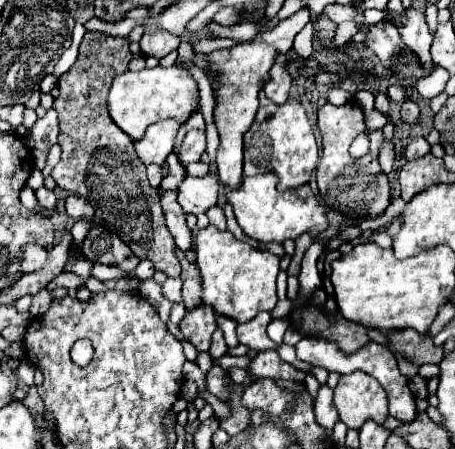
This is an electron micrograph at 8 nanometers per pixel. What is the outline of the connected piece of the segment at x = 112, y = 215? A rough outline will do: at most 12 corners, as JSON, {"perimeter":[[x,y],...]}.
{"perimeter":[[84,34],[54,100],[60,188],[176,278],[160,194],[106,110],[126,38]]}

